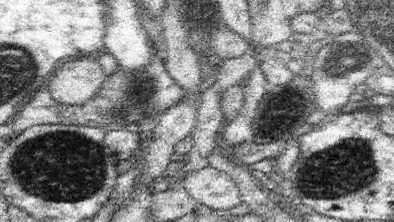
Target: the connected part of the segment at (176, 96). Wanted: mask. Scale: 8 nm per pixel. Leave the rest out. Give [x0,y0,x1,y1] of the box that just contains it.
[58,49,185,130]

